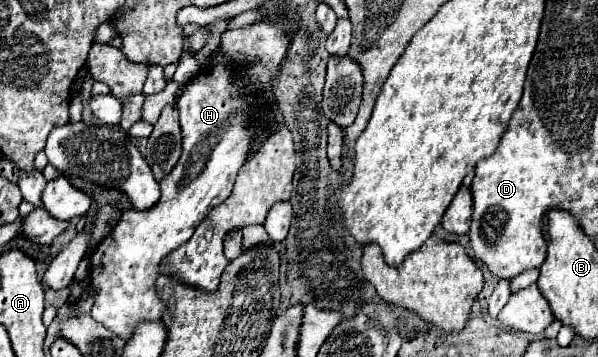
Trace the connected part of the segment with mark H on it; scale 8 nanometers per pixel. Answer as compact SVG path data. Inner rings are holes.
M262 21L262 23L250 25L250 27L242 27L242 29L234 29L234 31L226 31L226 33L222 33L222 49L226 51L226 55L222 57L222 63L214 65L214 67L210 69L210 73L206 73L206 75L196 75L196 77L194 77L194 79L182 89L182 95L178 97L178 103L176 103L176 107L178 107L178 111L180 111L180 127L182 127L182 157L180 157L180 161L176 163L176 169L172 169L172 173L168 173L168 175L162 179L162 185L160 185L160 193L162 193L162 195L160 195L158 203L156 203L154 207L146 209L146 211L136 211L136 209L124 211L122 217L120 217L120 221L118 221L118 225L114 227L114 231L112 231L108 237L104 237L104 239L100 241L100 245L96 247L96 251L94 251L92 259L90 259L90 263L92 263L90 287L92 287L92 291L94 291L94 305L92 305L90 315L92 315L96 321L100 321L106 329L110 329L110 331L116 333L118 337L122 337L124 341L130 341L130 339L132 339L134 329L136 329L140 323L144 323L144 321L160 321L162 315L168 311L166 303L162 303L162 299L160 299L158 293L156 293L156 277L160 275L160 263L162 263L164 257L170 255L170 251L178 249L180 245L184 245L184 243L192 237L196 225L206 217L206 213L210 213L210 209L212 209L214 205L222 203L222 201L230 195L230 189L232 189L232 185L234 185L236 173L238 173L240 167L244 165L246 155L248 155L248 149L250 149L250 143L252 143L252 137L254 137L254 131L248 127L248 119L252 117L252 109L254 109L256 105L260 105L260 101L262 101L262 103L270 103L270 101L274 101L274 95L272 95L272 87L274 87L274 83L272 83L272 73L280 67L282 57L284 57L284 53L286 53L286 47L288 47L288 37L284 35L284 31L278 29L278 27L268 25L268 21ZM246 57L256 57L256 59L260 59L260 61L254 63L254 69L252 69L252 75L254 75L254 77L248 79L248 81L236 81L236 83L232 83L232 79L230 79L230 69L232 69L232 65L236 65L236 63L244 63ZM254 93L258 93L258 95L262 93L262 95L260 95L262 99L260 99L260 101L250 101L250 95L254 95Z

